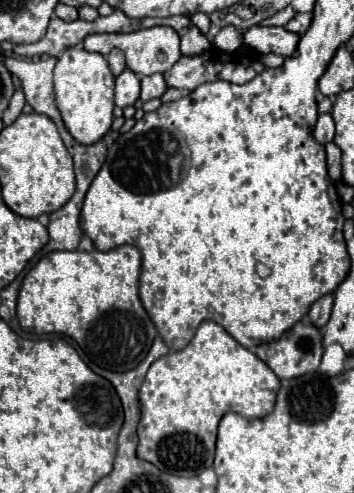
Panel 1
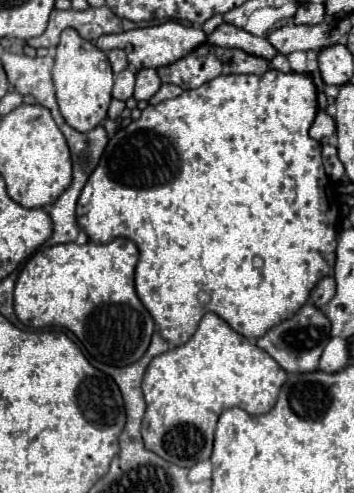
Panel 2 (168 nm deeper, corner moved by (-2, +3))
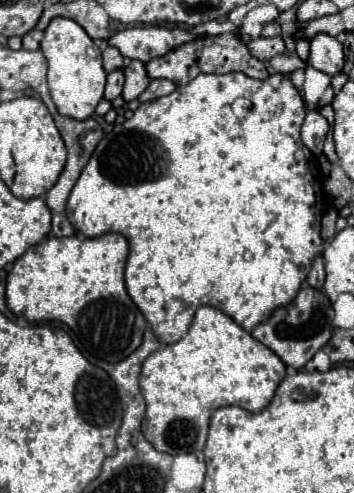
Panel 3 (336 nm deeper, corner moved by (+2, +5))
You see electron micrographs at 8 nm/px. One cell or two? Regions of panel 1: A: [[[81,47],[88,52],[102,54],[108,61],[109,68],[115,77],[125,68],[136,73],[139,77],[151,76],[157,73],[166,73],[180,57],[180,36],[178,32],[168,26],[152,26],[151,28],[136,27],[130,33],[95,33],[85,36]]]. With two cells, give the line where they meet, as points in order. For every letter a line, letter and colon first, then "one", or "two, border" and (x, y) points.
A: two, border (105, 56), (113, 48), (118, 48), (124, 54), (127, 66)

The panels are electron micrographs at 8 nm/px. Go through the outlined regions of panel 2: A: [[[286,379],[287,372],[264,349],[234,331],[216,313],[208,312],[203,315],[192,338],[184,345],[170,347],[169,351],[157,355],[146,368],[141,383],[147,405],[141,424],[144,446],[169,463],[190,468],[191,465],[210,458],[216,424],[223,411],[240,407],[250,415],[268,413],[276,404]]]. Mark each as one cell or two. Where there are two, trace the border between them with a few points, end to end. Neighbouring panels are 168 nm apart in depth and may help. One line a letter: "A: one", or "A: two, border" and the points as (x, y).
A: one

